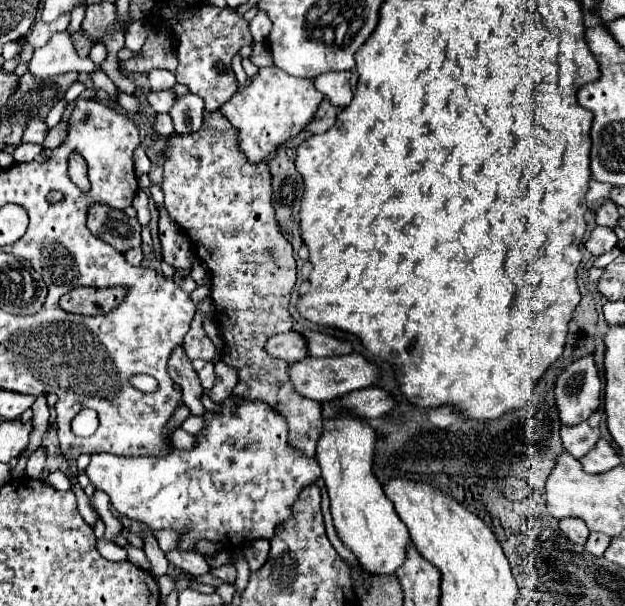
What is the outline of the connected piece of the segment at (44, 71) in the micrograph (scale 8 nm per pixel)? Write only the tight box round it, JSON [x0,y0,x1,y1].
[29,32,95,78]

